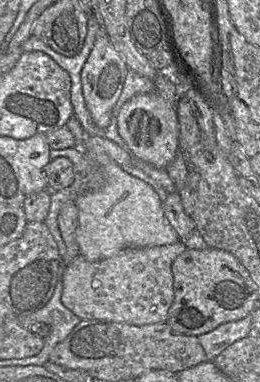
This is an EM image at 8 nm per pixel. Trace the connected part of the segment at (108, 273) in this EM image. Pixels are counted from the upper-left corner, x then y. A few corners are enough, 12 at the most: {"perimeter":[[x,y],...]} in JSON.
{"perimeter":[[184,242],[64,267],[81,320],[166,323]]}

